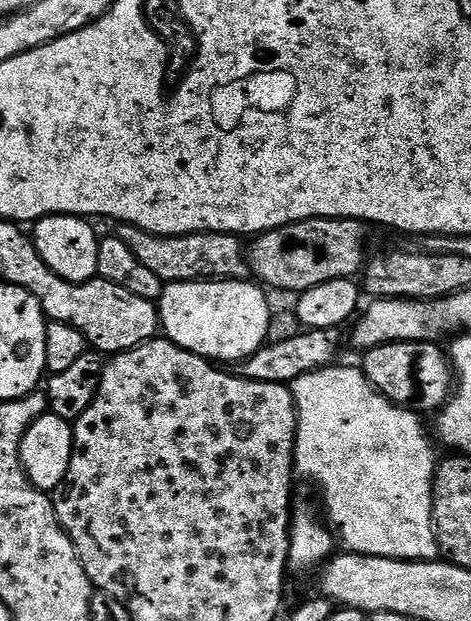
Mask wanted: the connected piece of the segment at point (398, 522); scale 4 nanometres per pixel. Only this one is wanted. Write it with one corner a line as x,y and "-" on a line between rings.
338,366
304,373
304,377
292,384
294,404
298,410
294,446
297,474
322,486
322,495
326,498
325,518
332,524
341,546
342,543
346,546
343,548
360,555
383,555
389,559
437,560
440,544
434,526
435,444
431,432
429,435
422,424
423,416
385,399
370,384
361,366

